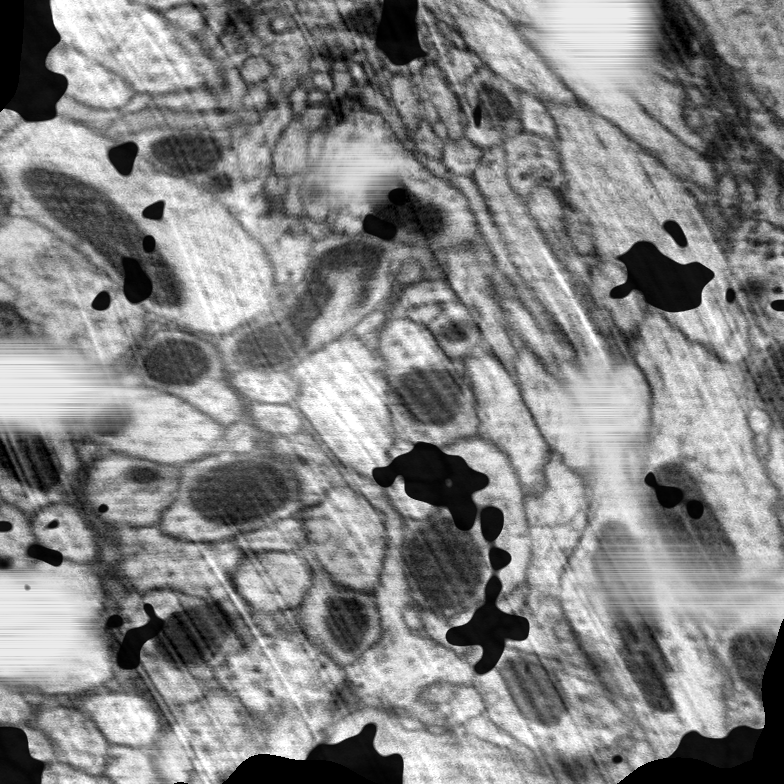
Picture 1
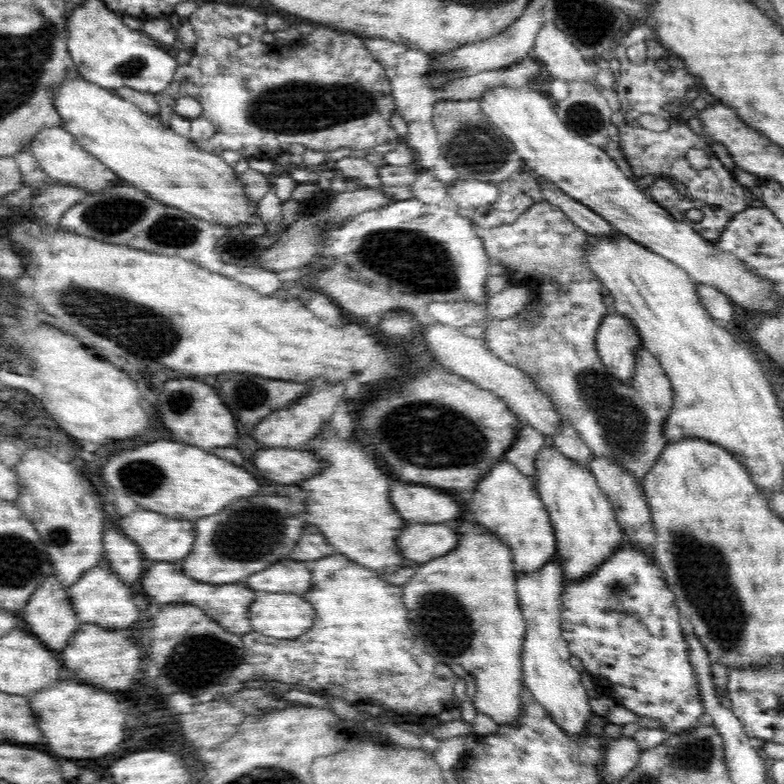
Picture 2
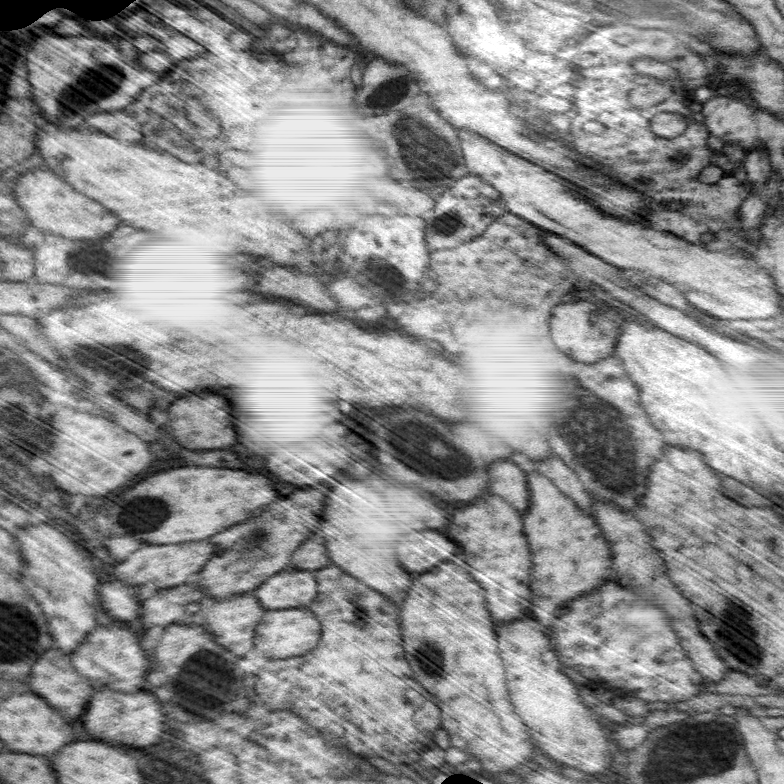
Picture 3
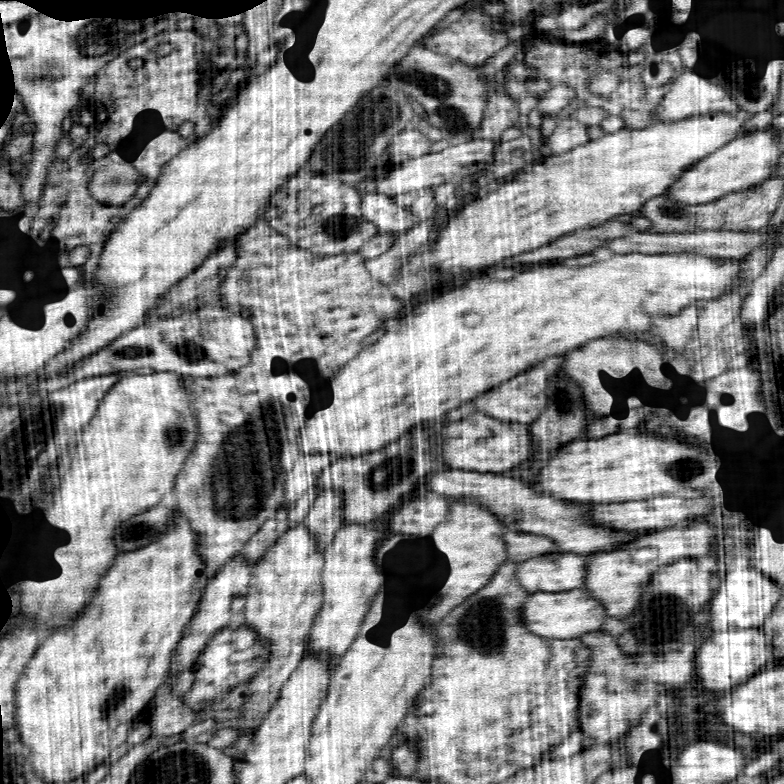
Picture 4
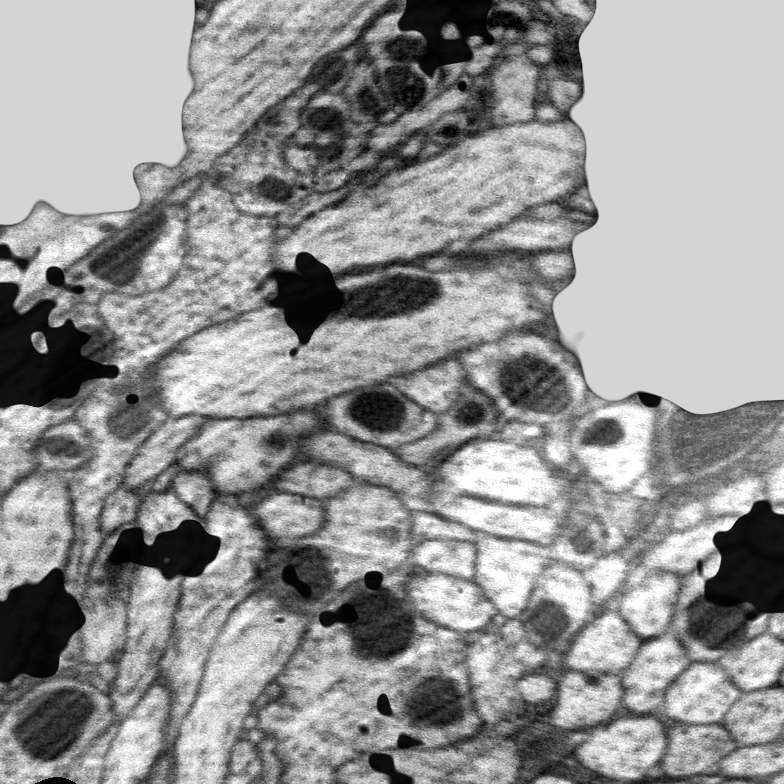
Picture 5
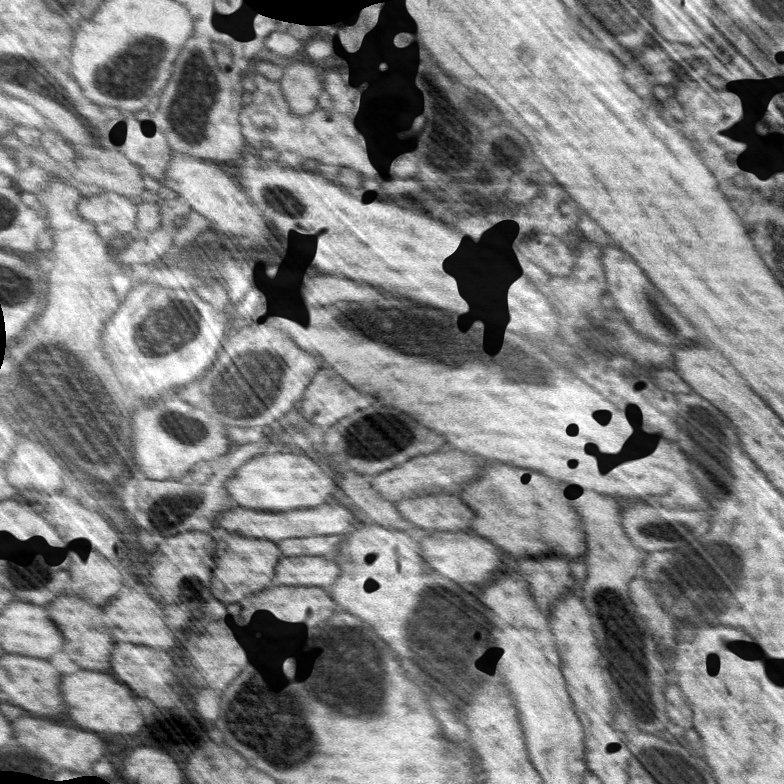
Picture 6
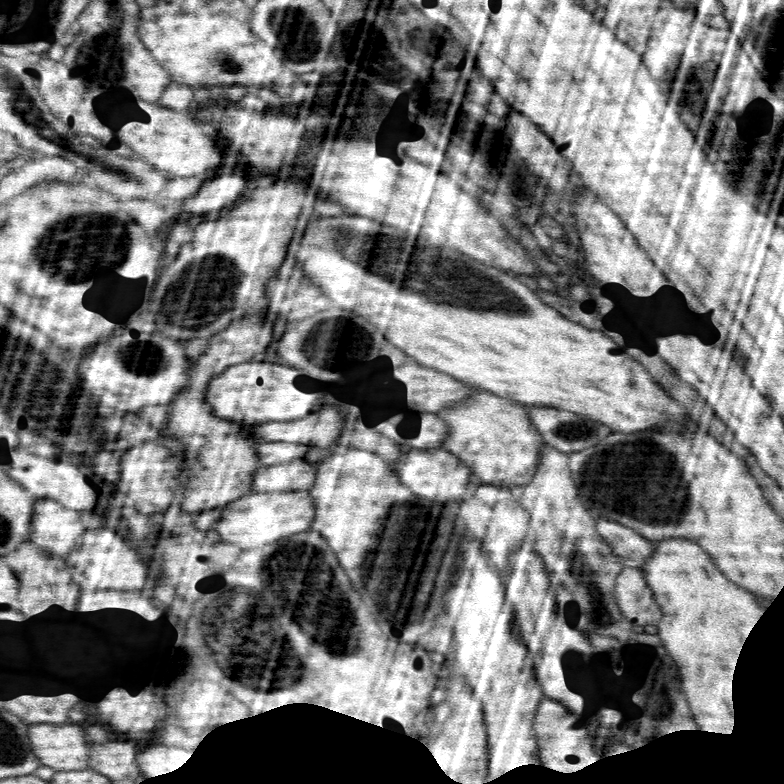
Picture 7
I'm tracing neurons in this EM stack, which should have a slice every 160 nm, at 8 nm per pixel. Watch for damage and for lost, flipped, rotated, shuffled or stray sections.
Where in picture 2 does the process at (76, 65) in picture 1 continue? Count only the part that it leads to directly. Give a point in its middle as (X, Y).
(59, 153)

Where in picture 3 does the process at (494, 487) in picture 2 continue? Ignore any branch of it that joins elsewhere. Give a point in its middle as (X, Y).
(491, 532)

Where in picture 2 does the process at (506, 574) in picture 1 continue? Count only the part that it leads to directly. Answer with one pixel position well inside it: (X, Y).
(466, 612)

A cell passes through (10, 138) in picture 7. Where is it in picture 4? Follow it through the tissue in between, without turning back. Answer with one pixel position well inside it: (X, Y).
(748, 211)

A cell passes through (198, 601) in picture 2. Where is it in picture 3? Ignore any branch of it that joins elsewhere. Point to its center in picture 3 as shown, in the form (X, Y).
(233, 624)

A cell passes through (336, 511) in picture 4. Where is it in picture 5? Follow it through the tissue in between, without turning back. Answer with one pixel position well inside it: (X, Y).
(194, 490)

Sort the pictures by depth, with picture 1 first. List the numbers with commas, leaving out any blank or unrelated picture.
1, 2, 3, 4, 5, 6, 7

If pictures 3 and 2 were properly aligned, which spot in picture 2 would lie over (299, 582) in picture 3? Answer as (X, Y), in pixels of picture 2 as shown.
(299, 568)

